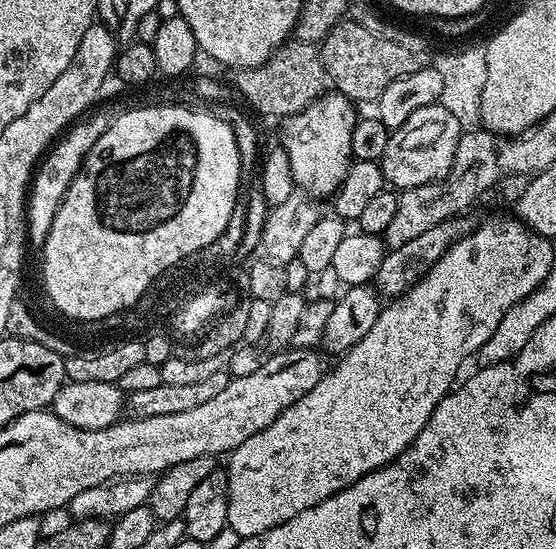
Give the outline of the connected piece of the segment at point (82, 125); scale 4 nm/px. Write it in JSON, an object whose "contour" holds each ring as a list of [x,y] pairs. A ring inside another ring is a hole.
{"contour":[[[92,113],[77,123],[74,123],[66,134],[56,141],[44,158],[36,167],[36,172],[32,177],[29,190],[27,211],[25,217],[28,227],[28,241],[35,247],[42,247],[47,240],[48,233],[52,228],[52,221],[55,219],[60,204],[63,202],[64,195],[67,194],[72,180],[79,173],[83,166],[83,161],[91,150],[93,144],[107,131],[110,126],[110,117],[103,114]]]}

